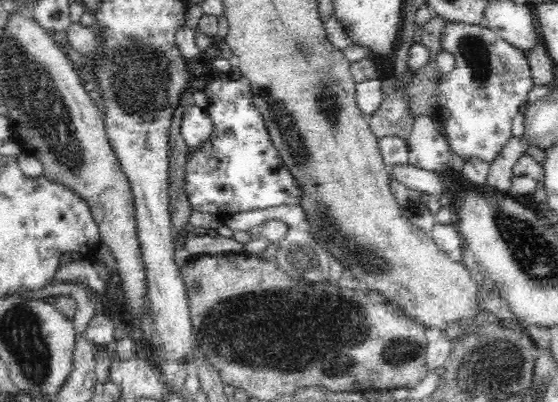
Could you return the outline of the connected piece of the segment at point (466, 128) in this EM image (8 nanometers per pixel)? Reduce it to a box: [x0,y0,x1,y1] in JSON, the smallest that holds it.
[433,23,533,163]

